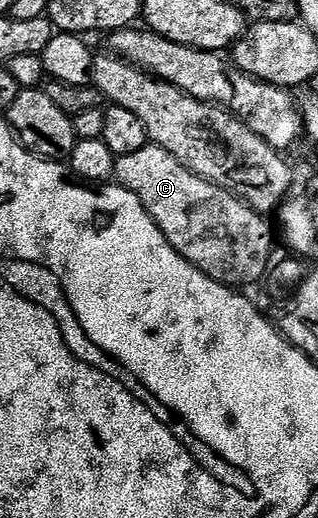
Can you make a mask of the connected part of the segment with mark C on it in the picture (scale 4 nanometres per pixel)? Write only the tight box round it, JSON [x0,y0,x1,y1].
[115,145,272,289]

